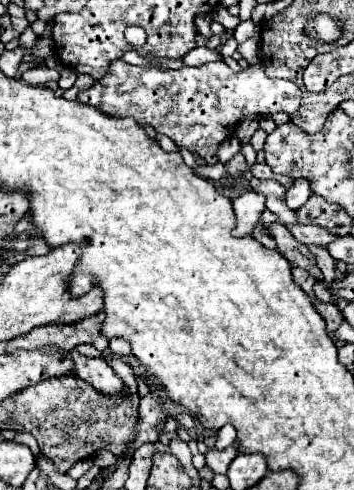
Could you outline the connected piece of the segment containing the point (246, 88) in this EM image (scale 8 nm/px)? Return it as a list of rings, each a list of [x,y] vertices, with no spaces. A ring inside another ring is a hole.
[[[119,59],[119,61],[111,61],[107,75],[95,81],[93,87],[81,91],[77,95],[77,101],[85,105],[101,107],[103,113],[109,113],[109,115],[117,115],[117,117],[131,115],[137,123],[151,125],[157,133],[167,135],[171,141],[177,143],[177,147],[185,147],[191,153],[199,155],[201,159],[205,159],[207,165],[215,165],[219,145],[231,133],[231,127],[243,121],[243,115],[253,115],[253,113],[273,115],[277,111],[285,111],[293,115],[301,107],[301,89],[291,81],[267,77],[263,71],[263,63],[233,71],[227,63],[213,61],[199,67],[181,67],[173,71],[173,69],[159,69],[159,67],[133,67]]]

